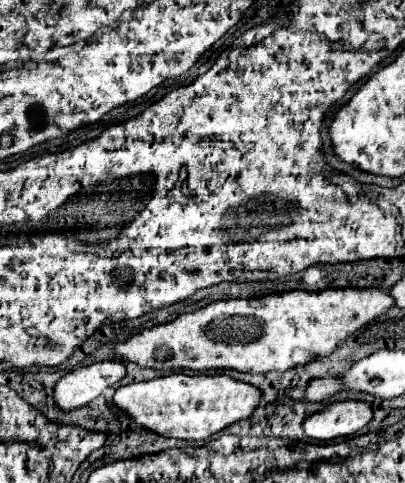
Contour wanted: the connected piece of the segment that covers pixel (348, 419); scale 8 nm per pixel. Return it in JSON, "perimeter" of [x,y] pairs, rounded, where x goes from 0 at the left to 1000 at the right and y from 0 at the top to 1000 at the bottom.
{"perimeter":[[[857,828],[812,836],[798,853],[768,857],[748,874],[748,890],[778,911],[822,911],[837,903],[862,903],[901,886],[921,865],[916,845],[901,832]]]}

